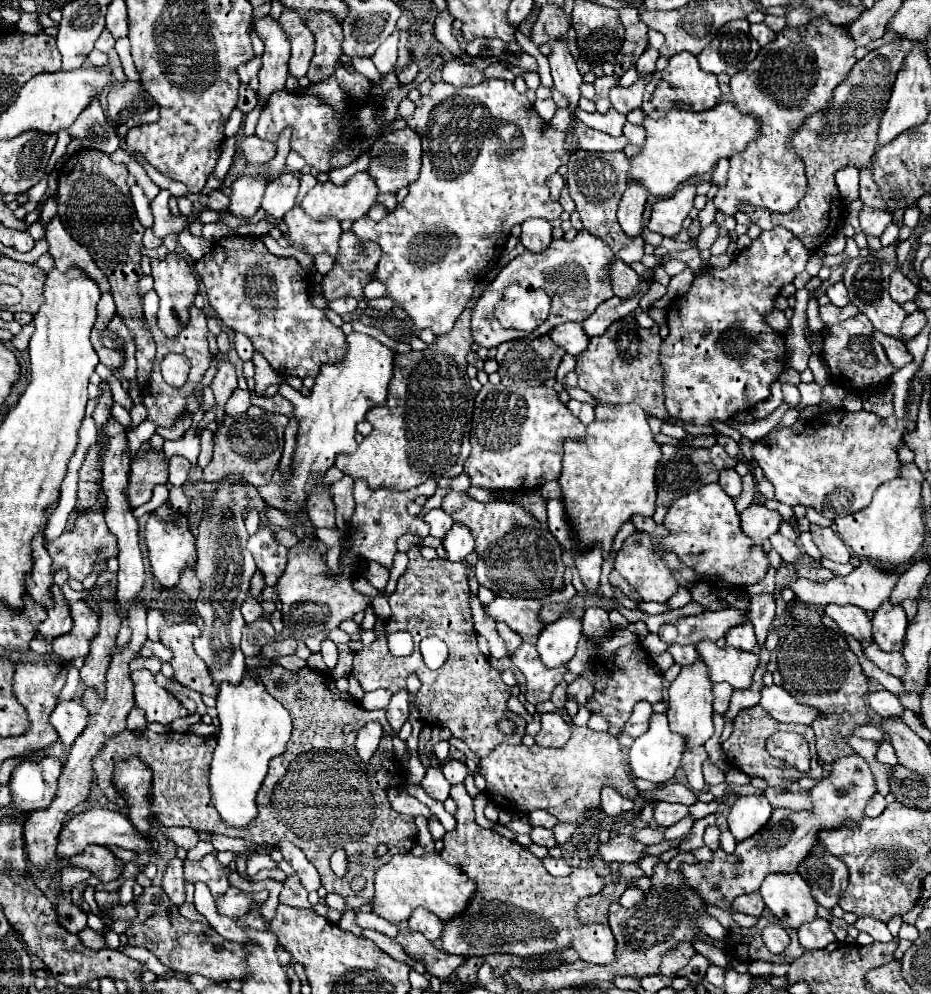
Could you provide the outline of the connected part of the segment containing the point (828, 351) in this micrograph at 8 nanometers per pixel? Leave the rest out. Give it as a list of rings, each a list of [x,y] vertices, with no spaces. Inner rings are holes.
[[[864,314],[824,328],[822,360],[830,368],[832,378],[848,378],[848,388],[852,390],[864,390],[874,384],[884,384],[896,372],[896,368],[888,362],[882,344],[872,336],[872,332],[872,322]]]

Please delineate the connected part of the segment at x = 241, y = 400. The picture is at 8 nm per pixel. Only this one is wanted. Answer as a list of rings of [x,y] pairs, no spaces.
[[[236,388],[236,392],[232,392],[232,396],[228,398],[228,402],[224,406],[224,412],[230,414],[230,416],[240,416],[240,414],[244,414],[248,410],[248,406],[250,406],[248,390]]]

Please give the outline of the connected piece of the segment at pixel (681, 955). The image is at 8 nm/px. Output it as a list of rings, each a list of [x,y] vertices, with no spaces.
[[[678,944],[672,952],[668,952],[668,956],[664,958],[664,962],[660,964],[660,972],[666,978],[676,978],[676,974],[688,966],[690,958],[696,954],[696,950],[692,948],[692,944]]]

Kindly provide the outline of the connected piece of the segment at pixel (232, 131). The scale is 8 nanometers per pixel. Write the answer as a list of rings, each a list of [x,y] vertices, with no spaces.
[[[234,110],[234,112],[230,114],[230,118],[228,118],[228,122],[226,122],[226,130],[224,130],[226,138],[236,136],[236,132],[238,132],[240,124],[242,124],[242,112],[240,112],[240,110]]]

